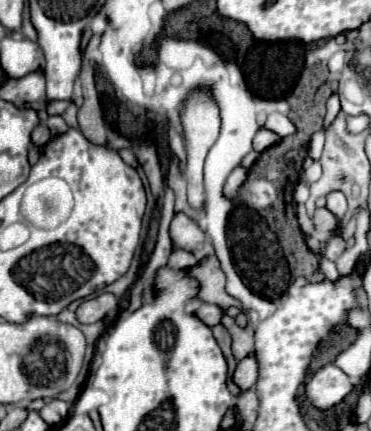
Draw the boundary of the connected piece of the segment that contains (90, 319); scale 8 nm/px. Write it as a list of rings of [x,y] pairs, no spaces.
[[[99,293],[97,297],[83,301],[77,307],[75,317],[79,323],[95,323],[99,319],[105,319],[111,309],[117,309],[115,297],[111,293]]]

